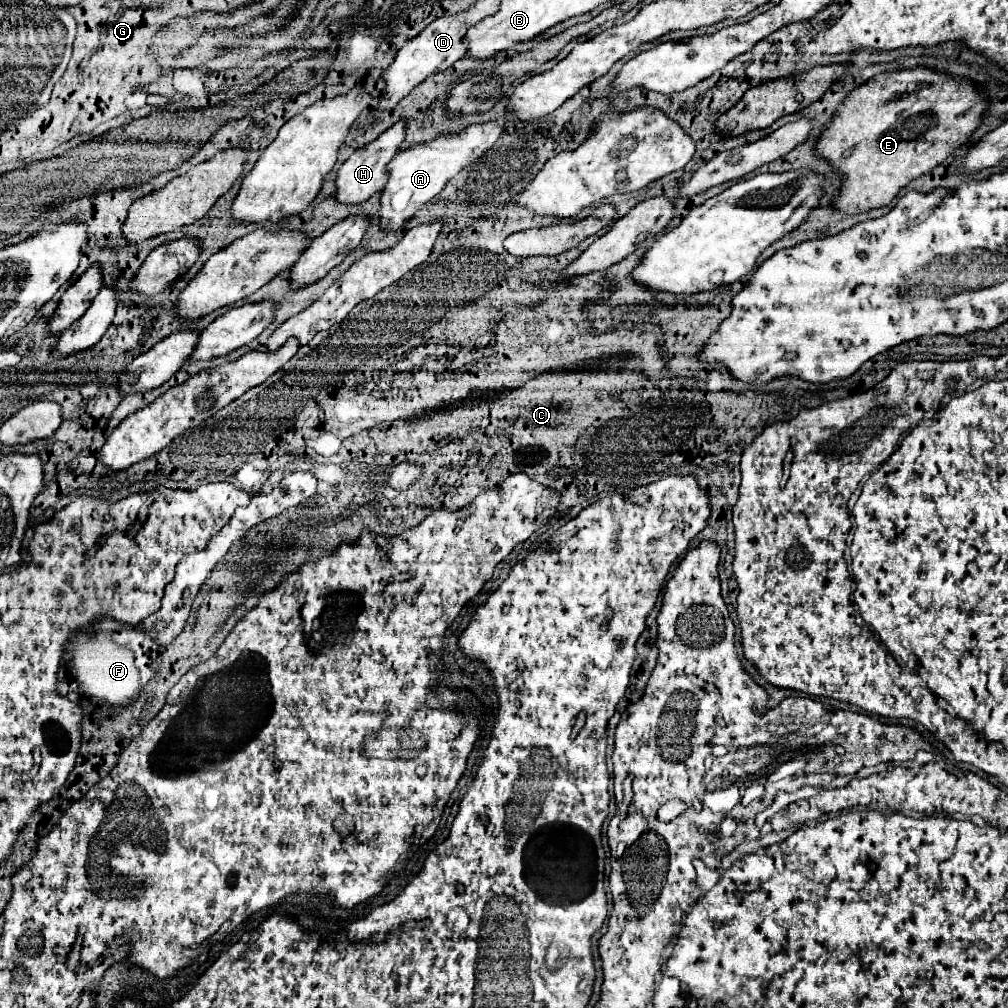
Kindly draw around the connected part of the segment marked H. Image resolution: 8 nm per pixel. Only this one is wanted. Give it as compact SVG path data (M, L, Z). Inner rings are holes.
M397 123L391 129L387 129L379 139L375 139L373 143L357 149L337 171L335 177L335 201L343 203L343 205L357 205L357 203L365 203L369 197L373 197L375 193L381 193L381 189L385 187L385 169L387 163L395 157L401 141L405 139L405 123Z

